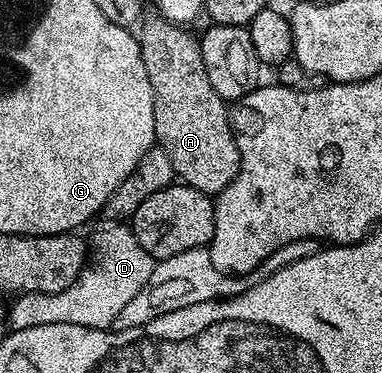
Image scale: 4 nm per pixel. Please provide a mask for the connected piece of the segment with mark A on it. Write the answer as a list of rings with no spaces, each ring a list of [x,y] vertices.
[[[145,18],[144,28],[138,31],[138,49],[142,53],[144,74],[150,77],[152,86],[152,130],[154,139],[170,157],[173,172],[180,175],[185,184],[204,192],[209,197],[219,195],[240,171],[240,151],[236,148],[236,136],[232,133],[229,104],[218,93],[206,77],[206,65],[202,65],[200,40],[191,35],[187,26],[171,23],[169,19]]]

